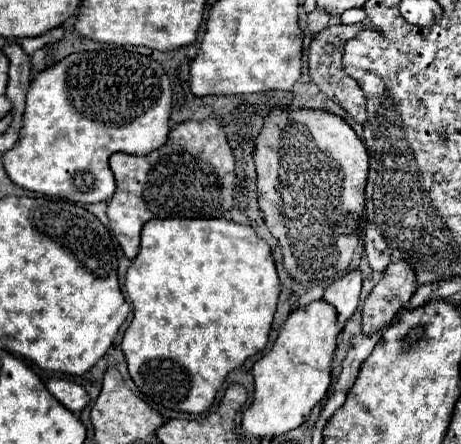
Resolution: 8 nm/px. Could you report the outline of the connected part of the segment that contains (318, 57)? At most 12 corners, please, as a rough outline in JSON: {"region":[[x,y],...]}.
{"region":[[332,25],[316,33],[308,55],[310,77],[356,121],[366,119],[366,97],[342,69],[344,31]]}

